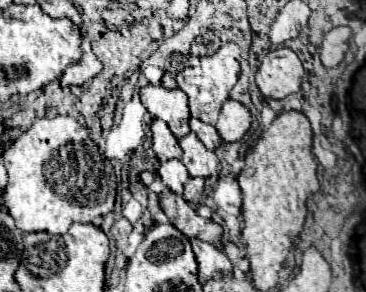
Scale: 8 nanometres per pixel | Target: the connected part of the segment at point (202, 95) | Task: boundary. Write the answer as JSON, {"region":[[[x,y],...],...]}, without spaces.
{"region":[[[236,43],[222,45],[216,55],[202,57],[200,65],[186,67],[182,73],[178,73],[176,81],[178,81],[178,87],[188,95],[192,117],[198,117],[204,123],[214,125],[218,121],[218,113],[220,113],[222,103],[228,99],[230,89],[238,81],[238,73],[240,73],[240,47]]]}

